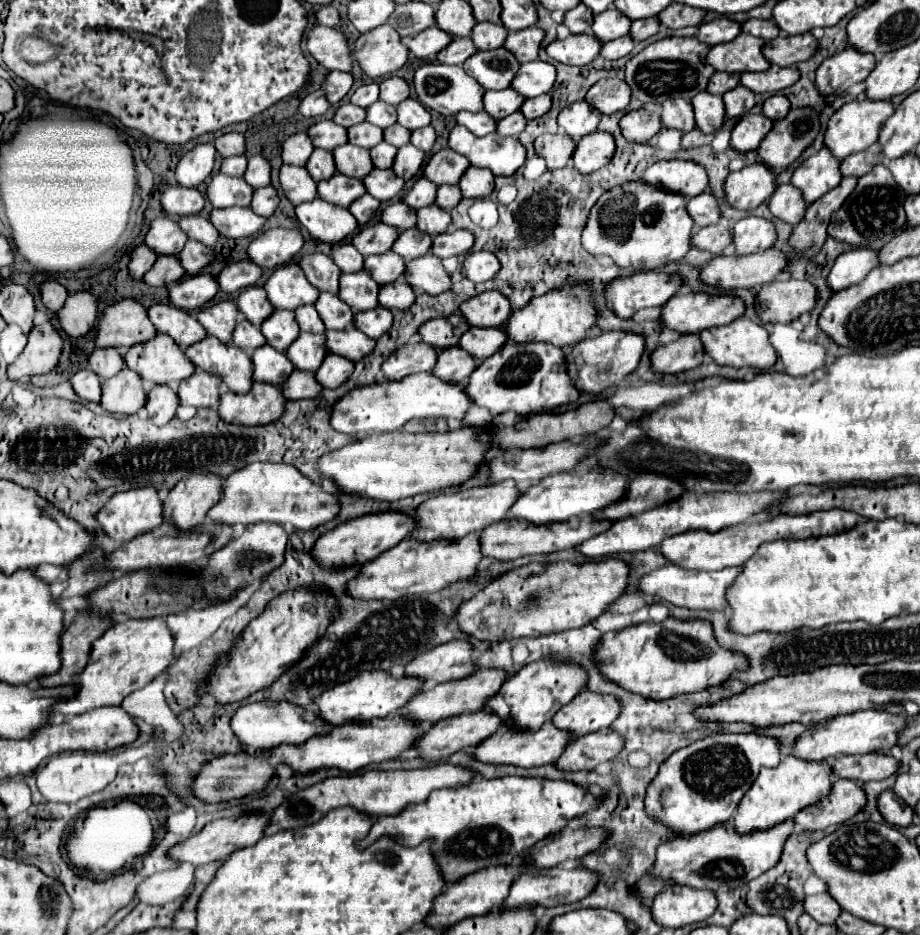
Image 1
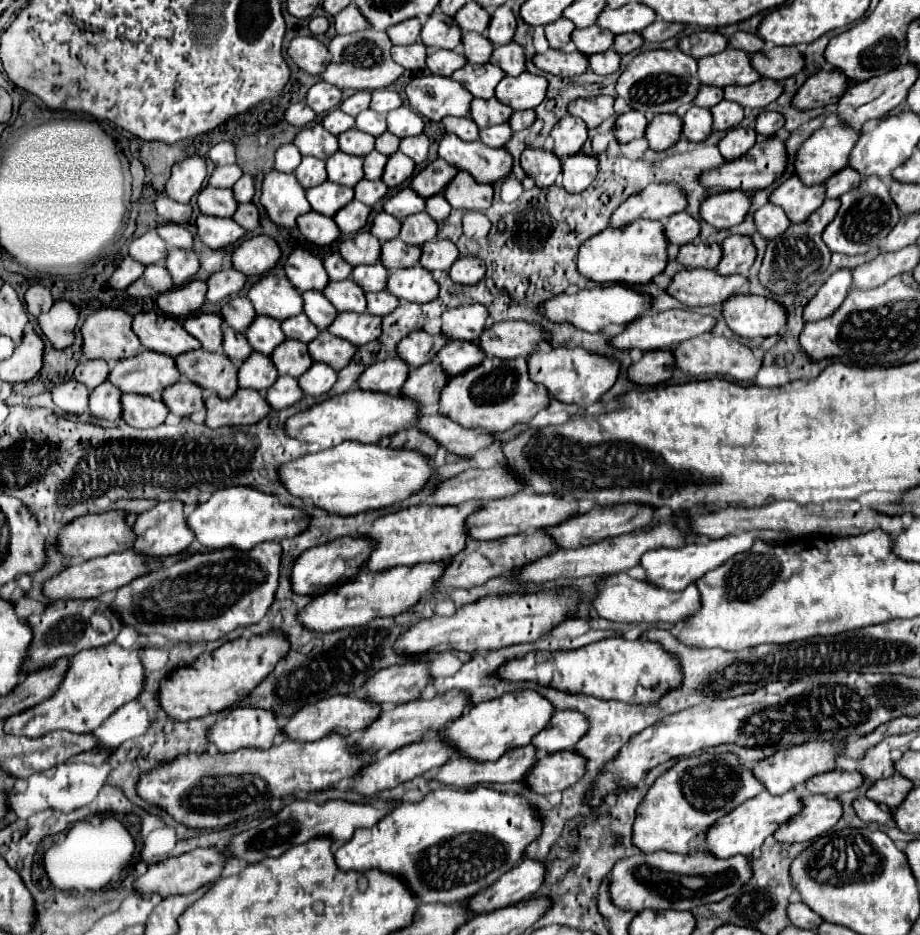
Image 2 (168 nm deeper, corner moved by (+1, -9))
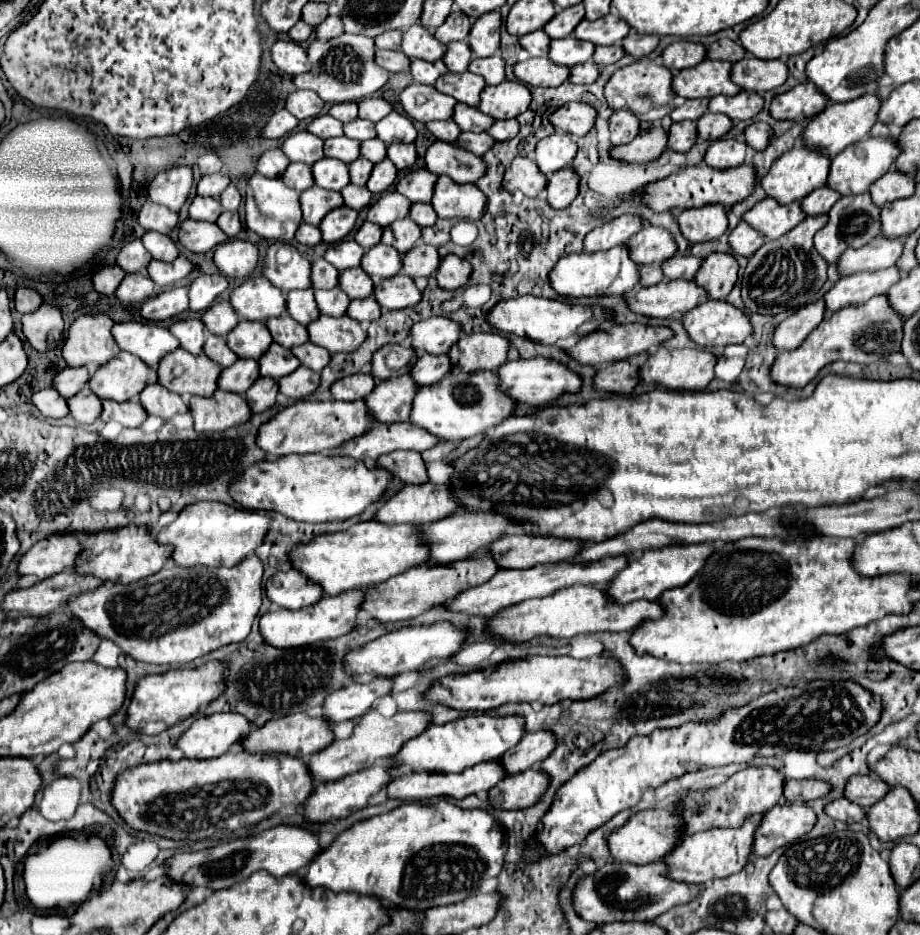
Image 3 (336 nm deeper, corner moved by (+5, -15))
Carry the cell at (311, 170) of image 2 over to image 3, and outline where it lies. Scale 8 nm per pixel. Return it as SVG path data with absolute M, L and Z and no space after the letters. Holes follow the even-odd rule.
M291 163L281 179L283 179L283 183L287 183L287 187L293 187L299 193L307 191L309 187L315 185L313 175L311 175L311 167L307 163Z

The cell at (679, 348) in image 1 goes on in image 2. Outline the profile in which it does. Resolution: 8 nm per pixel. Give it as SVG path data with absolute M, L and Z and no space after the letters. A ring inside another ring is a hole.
M645 351L641 361L627 369L627 377L635 385L655 387L671 377L673 367L673 355L669 351Z

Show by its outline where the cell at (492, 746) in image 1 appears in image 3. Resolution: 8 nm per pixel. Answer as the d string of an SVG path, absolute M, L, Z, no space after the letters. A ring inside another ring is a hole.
M485 761L479 763L471 769L465 769L463 773L409 773L409 775L399 775L387 785L389 797L397 797L403 801L427 801L429 797L453 797L453 799L463 799L473 793L485 793L493 789L499 781L507 777L507 771L501 761Z

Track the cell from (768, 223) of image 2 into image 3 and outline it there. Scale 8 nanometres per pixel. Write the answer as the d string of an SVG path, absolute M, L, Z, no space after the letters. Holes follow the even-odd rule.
M741 221L731 233L729 233L729 245L735 255L753 255L765 241L765 235L751 227L747 221Z

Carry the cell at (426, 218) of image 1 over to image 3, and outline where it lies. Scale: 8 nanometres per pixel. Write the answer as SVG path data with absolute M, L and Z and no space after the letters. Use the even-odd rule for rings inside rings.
M409 217L407 219L399 219L391 225L387 225L383 229L383 243L385 245L391 245L395 247L397 251L401 253L407 253L415 247L415 243L421 239L421 229L415 221L411 221Z

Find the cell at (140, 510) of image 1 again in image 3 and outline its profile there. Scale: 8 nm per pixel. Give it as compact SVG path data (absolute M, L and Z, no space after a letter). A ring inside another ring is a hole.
M67 533L63 537L51 535L35 543L19 559L19 573L37 575L37 579L47 579L65 569L73 569L81 551L83 551L83 545L75 537L75 533Z

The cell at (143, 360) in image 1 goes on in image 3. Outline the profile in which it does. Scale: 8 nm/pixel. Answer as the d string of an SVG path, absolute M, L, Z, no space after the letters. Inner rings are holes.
M119 353L111 363L105 363L97 369L97 373L91 377L89 387L101 397L101 399L113 399L113 401L127 401L133 397L123 395L139 395L147 385L153 385L157 381L157 371L151 369L147 363L143 363L139 357L131 353Z

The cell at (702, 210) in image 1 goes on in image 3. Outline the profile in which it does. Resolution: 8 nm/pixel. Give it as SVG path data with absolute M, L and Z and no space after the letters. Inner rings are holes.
M647 225L643 231L635 233L627 245L631 259L635 259L639 265L663 263L677 253L677 243L671 231L659 225Z

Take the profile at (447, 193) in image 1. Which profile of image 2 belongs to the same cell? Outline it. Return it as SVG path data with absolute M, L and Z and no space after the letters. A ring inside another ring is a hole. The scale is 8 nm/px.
M437 193L435 197L429 197L427 199L425 213L429 213L435 221L445 221L449 217L449 213L451 213L451 205L443 199L441 193Z

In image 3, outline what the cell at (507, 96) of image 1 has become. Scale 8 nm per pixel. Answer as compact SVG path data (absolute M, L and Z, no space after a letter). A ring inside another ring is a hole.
M465 103L455 105L453 121L461 127L461 131L473 131L473 133L483 133L495 123L495 119L485 115L479 107L467 107Z

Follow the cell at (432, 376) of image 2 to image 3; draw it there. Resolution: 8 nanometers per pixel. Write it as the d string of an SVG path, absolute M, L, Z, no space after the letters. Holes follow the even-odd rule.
M411 375L381 381L367 397L367 407L375 411L375 419L379 419L379 423L409 421L417 389L419 385L411 379Z

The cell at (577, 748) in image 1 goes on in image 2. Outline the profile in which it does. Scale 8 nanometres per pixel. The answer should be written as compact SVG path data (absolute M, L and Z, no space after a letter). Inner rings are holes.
M575 751L567 753L543 753L537 757L531 771L525 775L525 785L539 793L549 795L553 791L563 791L585 773L585 759Z

